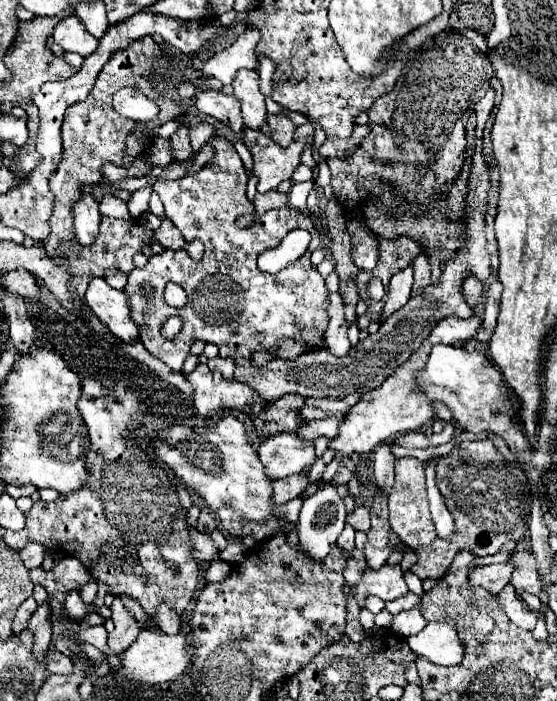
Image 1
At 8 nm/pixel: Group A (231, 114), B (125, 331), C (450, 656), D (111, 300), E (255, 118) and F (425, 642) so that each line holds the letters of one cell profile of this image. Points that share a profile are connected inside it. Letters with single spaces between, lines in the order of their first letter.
A
B D
C F
E

